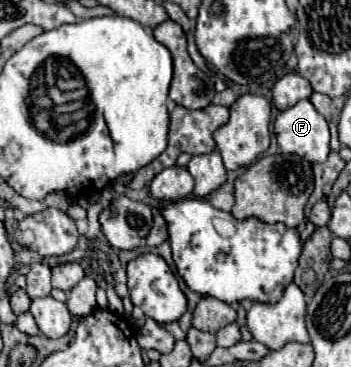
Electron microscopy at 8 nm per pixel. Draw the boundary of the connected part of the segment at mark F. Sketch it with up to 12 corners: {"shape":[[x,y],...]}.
{"shape":[[309,100],[275,118],[281,150],[329,156],[329,126]]}

